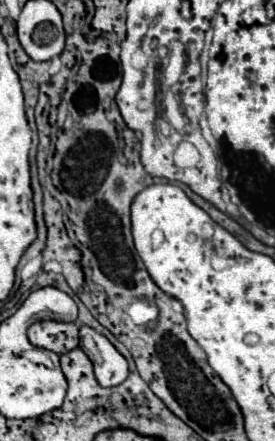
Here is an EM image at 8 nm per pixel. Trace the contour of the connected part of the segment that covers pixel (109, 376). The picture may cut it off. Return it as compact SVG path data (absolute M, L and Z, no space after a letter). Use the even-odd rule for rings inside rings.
M82 326L88 336L94 338L98 352L100 352L100 362L96 364L96 380L100 386L118 386L126 380L128 376L128 362L126 358L114 348L114 344L100 332L96 332L90 326Z

